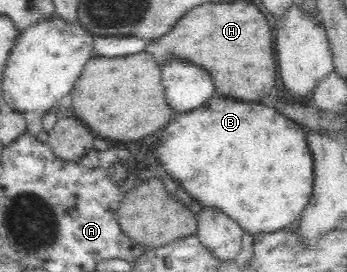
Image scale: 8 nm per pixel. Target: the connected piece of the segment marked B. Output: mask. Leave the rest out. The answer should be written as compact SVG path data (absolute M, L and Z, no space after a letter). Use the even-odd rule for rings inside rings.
M215 93L204 105L176 113L162 128L156 149L160 165L154 174L168 172L192 199L203 207L224 211L242 231L272 233L296 224L313 195L314 159L304 129L268 102L242 101Z

